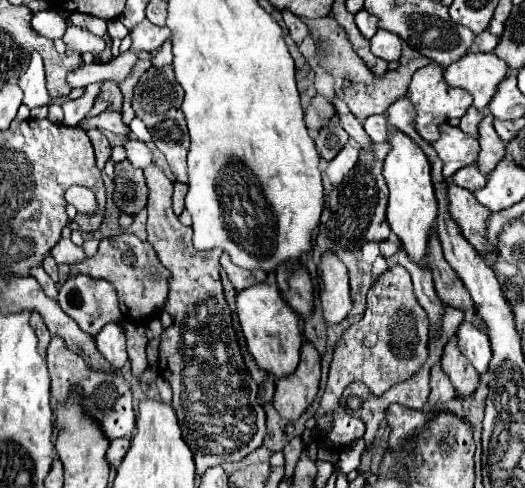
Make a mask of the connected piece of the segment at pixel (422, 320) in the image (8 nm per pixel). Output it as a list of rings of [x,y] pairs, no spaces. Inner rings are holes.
[[[393,265],[371,285],[363,319],[345,329],[335,345],[327,375],[327,387],[315,413],[317,419],[331,413],[331,425],[319,429],[319,439],[323,439],[325,445],[333,451],[341,451],[353,441],[361,439],[365,433],[363,421],[359,417],[349,417],[339,405],[343,389],[353,381],[363,381],[375,397],[381,397],[389,387],[407,381],[415,371],[419,371],[427,359],[427,341],[429,319],[413,295],[411,277],[401,265]]]

